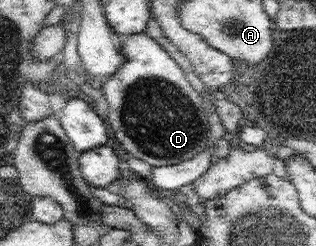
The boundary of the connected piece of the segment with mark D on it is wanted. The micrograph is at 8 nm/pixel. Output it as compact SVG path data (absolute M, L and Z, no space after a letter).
M145 32L122 37L121 55L123 55L123 59L125 59L123 60L123 64L121 64L121 70L117 70L117 74L113 74L112 77L103 79L101 94L108 102L109 114L107 114L107 118L109 118L109 124L111 125L111 136L121 143L124 150L127 150L127 152L133 154L133 156L152 164L154 167L165 167L169 165L178 165L179 163L192 159L196 154L199 154L202 150L211 146L213 140L209 125L209 109L199 93L191 87L191 84L185 77L186 75L183 73L183 70L181 70L177 62L172 60L171 56L163 50L161 45L159 45L159 42L155 42L155 40L153 40L151 36L147 36Z

